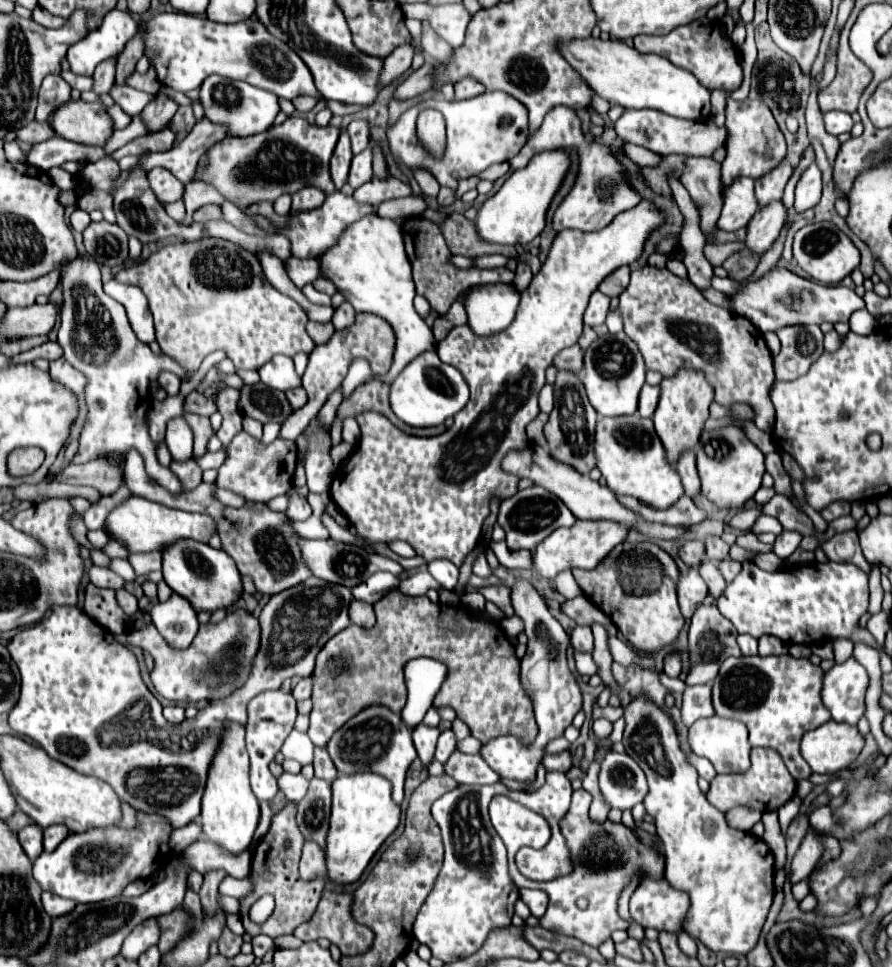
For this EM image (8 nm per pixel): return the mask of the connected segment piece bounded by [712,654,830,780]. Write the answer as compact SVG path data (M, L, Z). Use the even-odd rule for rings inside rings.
M790 654L768 658L726 658L720 664L720 672L712 686L712 704L718 716L734 718L746 724L752 746L774 748L782 756L788 772L796 780L804 780L812 774L812 770L800 756L800 738L804 732L830 720L828 710L820 702L822 676L824 672L820 666Z

